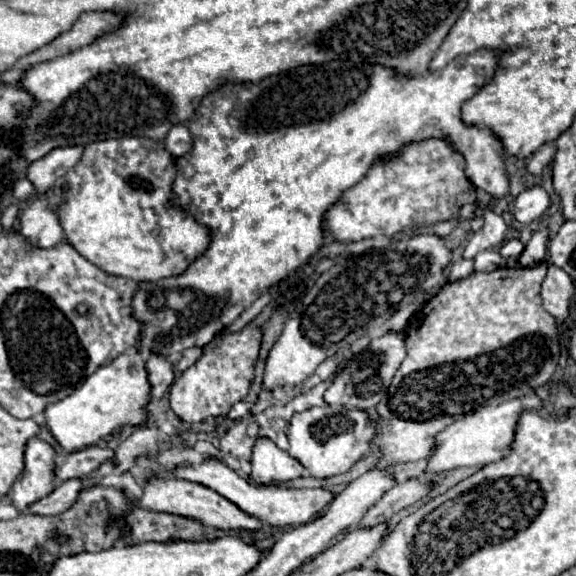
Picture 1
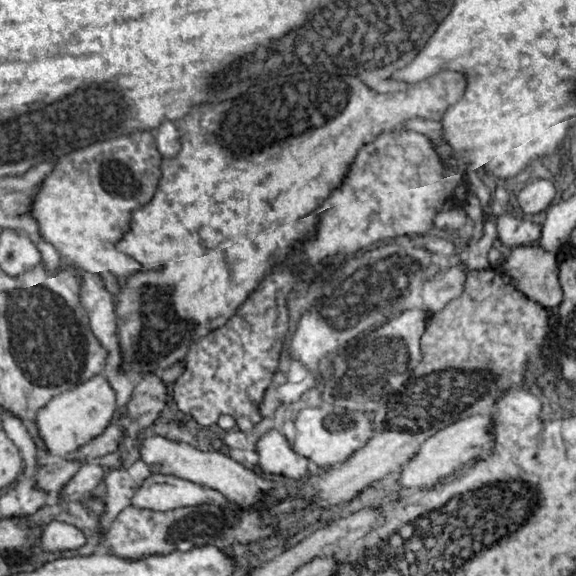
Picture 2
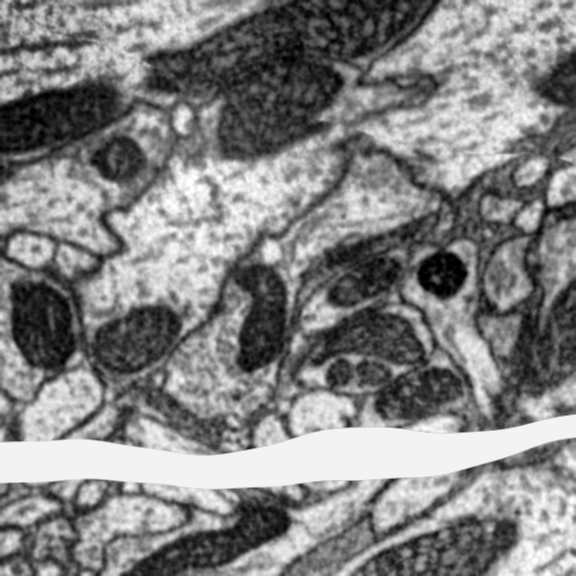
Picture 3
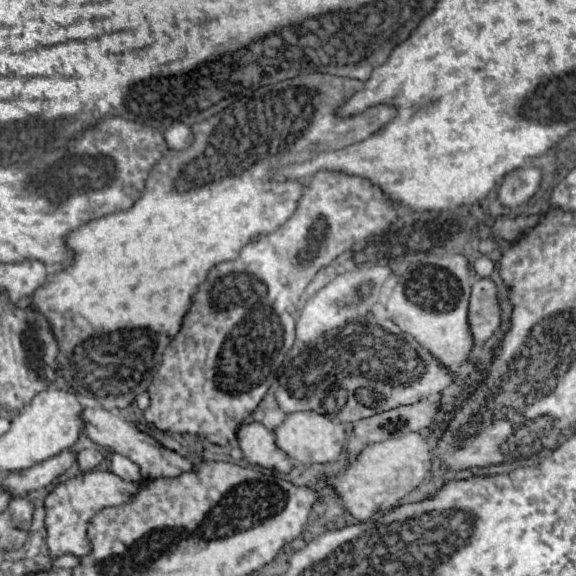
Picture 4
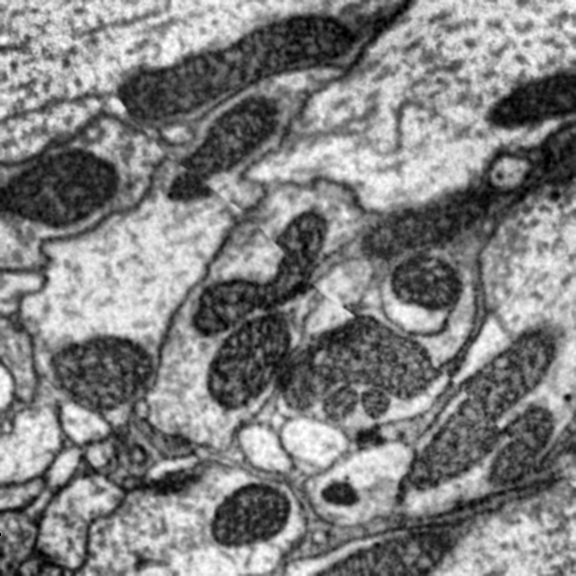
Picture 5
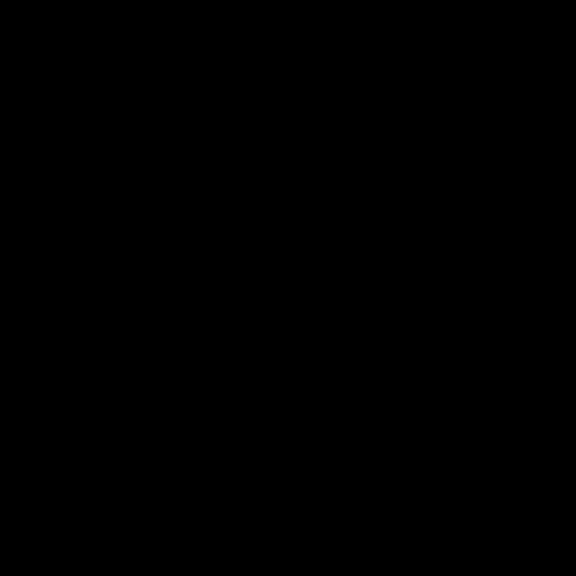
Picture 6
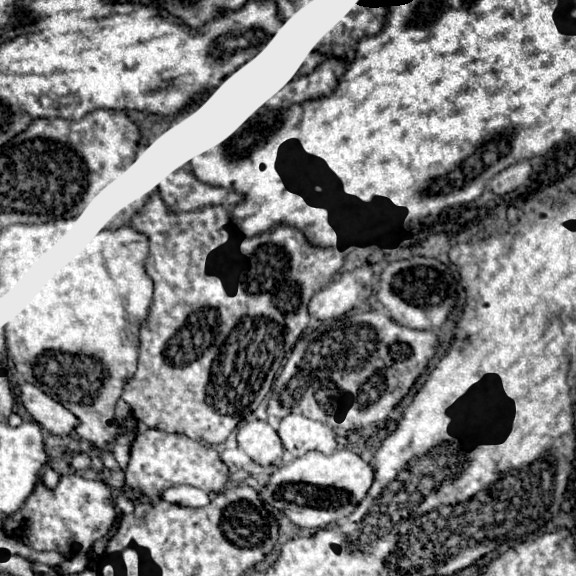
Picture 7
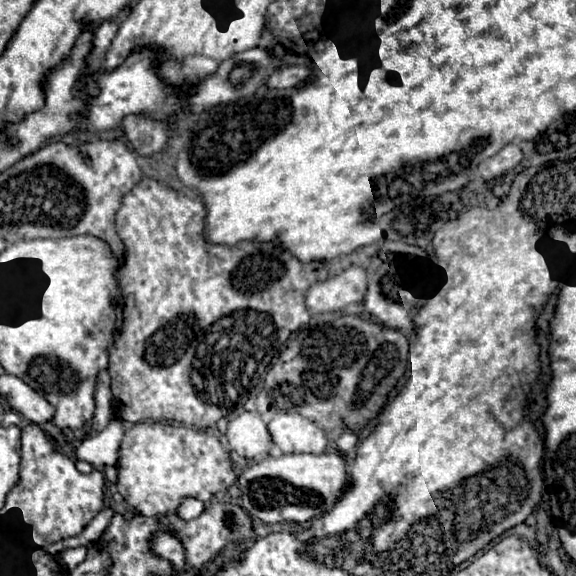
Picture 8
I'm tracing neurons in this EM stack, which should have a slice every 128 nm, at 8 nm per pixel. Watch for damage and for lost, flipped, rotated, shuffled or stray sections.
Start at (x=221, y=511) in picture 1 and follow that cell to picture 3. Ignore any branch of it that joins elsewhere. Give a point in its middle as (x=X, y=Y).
(x=121, y=514)

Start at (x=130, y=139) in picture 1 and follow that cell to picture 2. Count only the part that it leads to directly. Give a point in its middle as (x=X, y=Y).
(x=84, y=207)

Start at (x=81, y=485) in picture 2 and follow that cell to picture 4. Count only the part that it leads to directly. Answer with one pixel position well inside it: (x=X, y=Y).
(x=88, y=460)

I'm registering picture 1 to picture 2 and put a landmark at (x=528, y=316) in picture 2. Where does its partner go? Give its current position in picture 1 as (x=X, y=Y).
(x=519, y=319)

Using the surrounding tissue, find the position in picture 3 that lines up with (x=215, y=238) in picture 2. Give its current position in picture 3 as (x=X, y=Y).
(x=231, y=224)

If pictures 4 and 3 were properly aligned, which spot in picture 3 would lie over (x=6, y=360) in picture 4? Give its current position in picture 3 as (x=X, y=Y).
(x=13, y=341)

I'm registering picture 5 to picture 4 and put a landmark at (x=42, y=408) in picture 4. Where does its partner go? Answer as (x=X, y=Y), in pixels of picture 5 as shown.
(x=48, y=413)

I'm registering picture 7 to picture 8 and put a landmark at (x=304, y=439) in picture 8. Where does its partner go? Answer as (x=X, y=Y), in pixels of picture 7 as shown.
(x=308, y=437)

